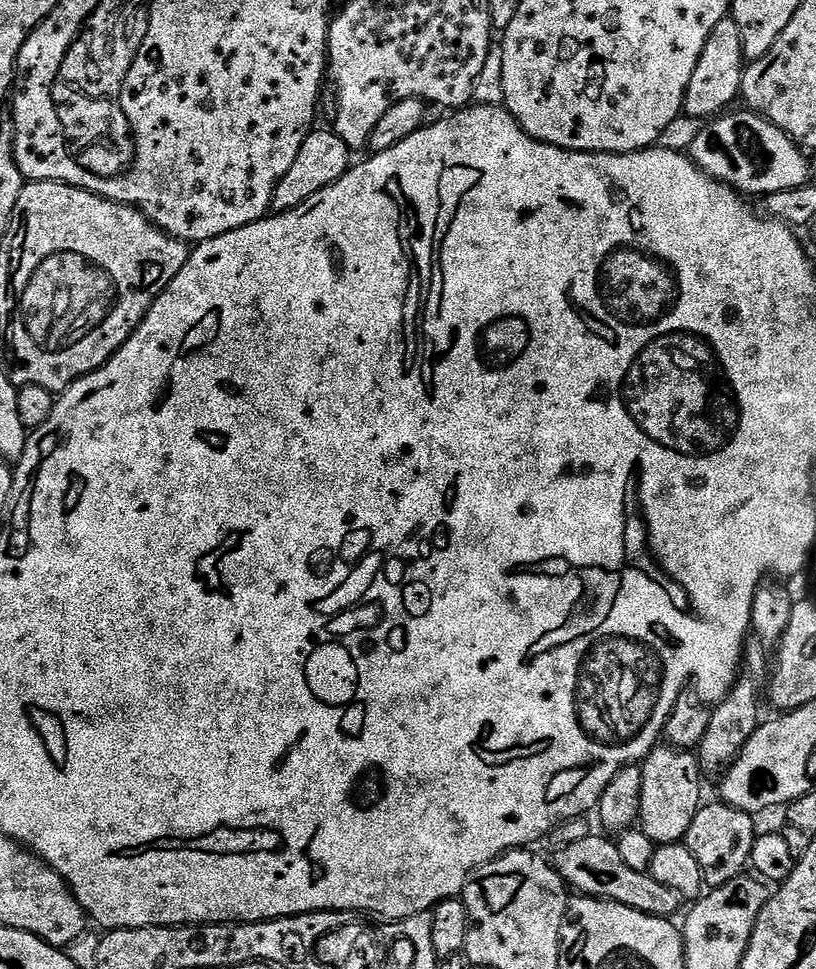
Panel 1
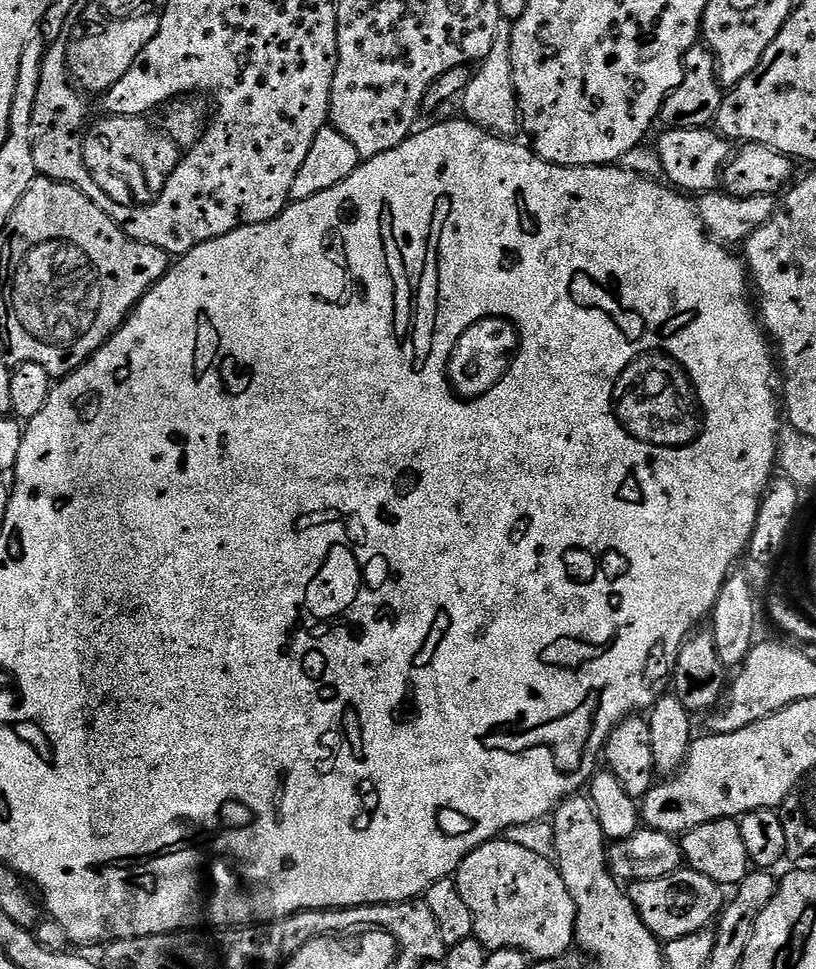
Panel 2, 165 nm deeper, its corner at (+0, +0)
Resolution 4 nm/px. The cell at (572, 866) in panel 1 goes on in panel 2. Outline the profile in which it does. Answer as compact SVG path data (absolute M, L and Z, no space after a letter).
M682 867L666 878L633 880L626 888L630 902L638 910L642 922L661 942L686 938L695 932L705 931L708 923L721 915L726 904L721 885L716 884L706 874L698 874L690 867Z

